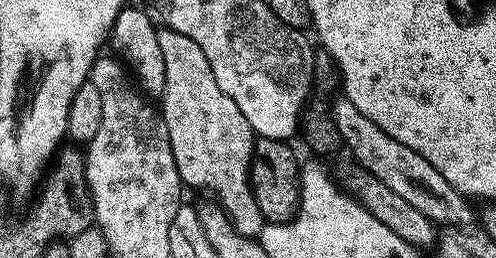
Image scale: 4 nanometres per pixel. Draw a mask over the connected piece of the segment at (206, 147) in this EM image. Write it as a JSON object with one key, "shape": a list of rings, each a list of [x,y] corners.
{"shape":[[[163,28],[159,30],[159,43],[161,54],[165,56],[161,113],[180,180],[187,188],[196,186],[199,190],[212,190],[237,232],[245,238],[258,239],[265,219],[251,187],[251,157],[257,141],[255,131],[249,120],[245,120],[241,108],[237,108],[221,84],[217,84],[217,76],[213,76],[213,68],[197,40]]]}

